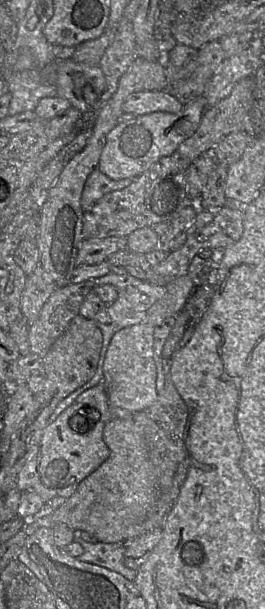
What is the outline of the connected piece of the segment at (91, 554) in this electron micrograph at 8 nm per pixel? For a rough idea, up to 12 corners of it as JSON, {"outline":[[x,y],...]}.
{"outline":[[86,542],[76,558],[118,572],[130,581],[136,571],[123,563],[123,543]]}

